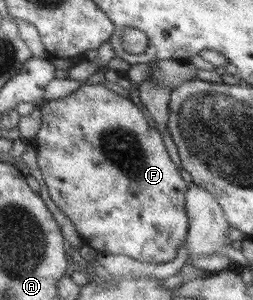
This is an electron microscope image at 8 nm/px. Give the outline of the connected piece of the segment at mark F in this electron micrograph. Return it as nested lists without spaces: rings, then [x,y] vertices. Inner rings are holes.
[[[83,83],[69,96],[52,101],[44,100],[39,107],[42,110],[42,125],[33,141],[38,152],[38,166],[47,184],[50,197],[60,210],[72,220],[84,244],[91,246],[91,248],[102,254],[124,254],[139,260],[139,262],[161,264],[173,260],[178,251],[184,246],[188,235],[189,217],[186,213],[186,194],[189,178],[171,162],[161,133],[155,127],[149,125],[141,108],[133,103],[131,99],[115,93],[104,86],[103,83]]]

